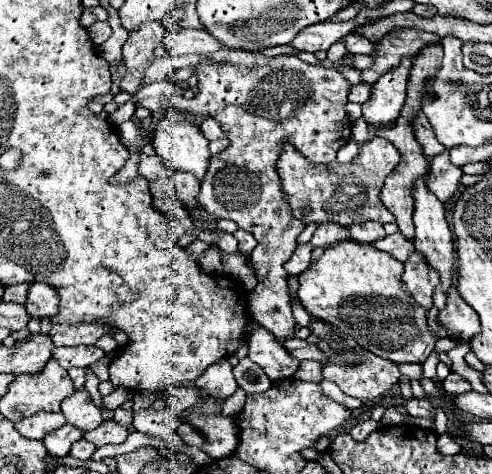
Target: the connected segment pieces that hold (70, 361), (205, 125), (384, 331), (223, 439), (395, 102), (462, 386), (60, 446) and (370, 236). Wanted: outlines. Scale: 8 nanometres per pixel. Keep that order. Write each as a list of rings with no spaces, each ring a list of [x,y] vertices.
[[[78,345],[78,347],[56,347],[52,357],[64,367],[90,367],[94,361],[104,357],[98,345]]]
[[[210,117],[202,121],[200,131],[202,131],[202,135],[204,135],[208,141],[214,141],[214,139],[222,139],[222,137],[224,137],[224,131],[220,129],[220,125],[218,125],[216,121],[212,121]]]
[[[344,241],[326,247],[324,255],[304,273],[298,275],[298,299],[306,307],[306,311],[314,317],[340,325],[348,335],[352,335],[364,349],[396,363],[424,363],[428,355],[434,351],[434,345],[440,337],[448,337],[446,329],[440,329],[438,335],[432,335],[426,325],[424,307],[420,307],[414,297],[404,289],[402,283],[404,265],[390,257],[384,251],[374,249],[372,245],[360,245],[356,241]]]
[[[220,414],[218,417],[202,417],[202,415],[190,415],[188,423],[206,433],[206,439],[210,445],[204,445],[204,451],[210,457],[228,457],[238,445],[236,437],[236,423],[232,417],[224,417]]]
[[[402,61],[400,67],[388,71],[374,83],[370,99],[362,105],[362,117],[370,127],[388,127],[396,121],[406,101],[406,81],[410,69],[412,61]]]
[[[451,371],[446,379],[442,382],[442,385],[447,393],[454,395],[459,395],[466,393],[468,390],[472,390],[470,383],[453,371]]]
[[[66,423],[66,425],[58,427],[56,431],[48,433],[48,435],[42,439],[42,443],[44,443],[44,447],[48,449],[50,455],[54,455],[54,457],[64,457],[64,455],[68,455],[72,443],[78,441],[78,439],[82,439],[82,435],[84,435],[84,433],[82,433],[80,429],[76,429],[76,427],[72,427],[72,425]]]
[[[376,221],[352,223],[348,229],[350,229],[352,239],[356,239],[356,241],[360,241],[360,243],[372,243],[372,241],[376,241],[376,239],[380,239],[380,237],[386,235],[386,231],[382,229],[382,225],[376,223]]]

